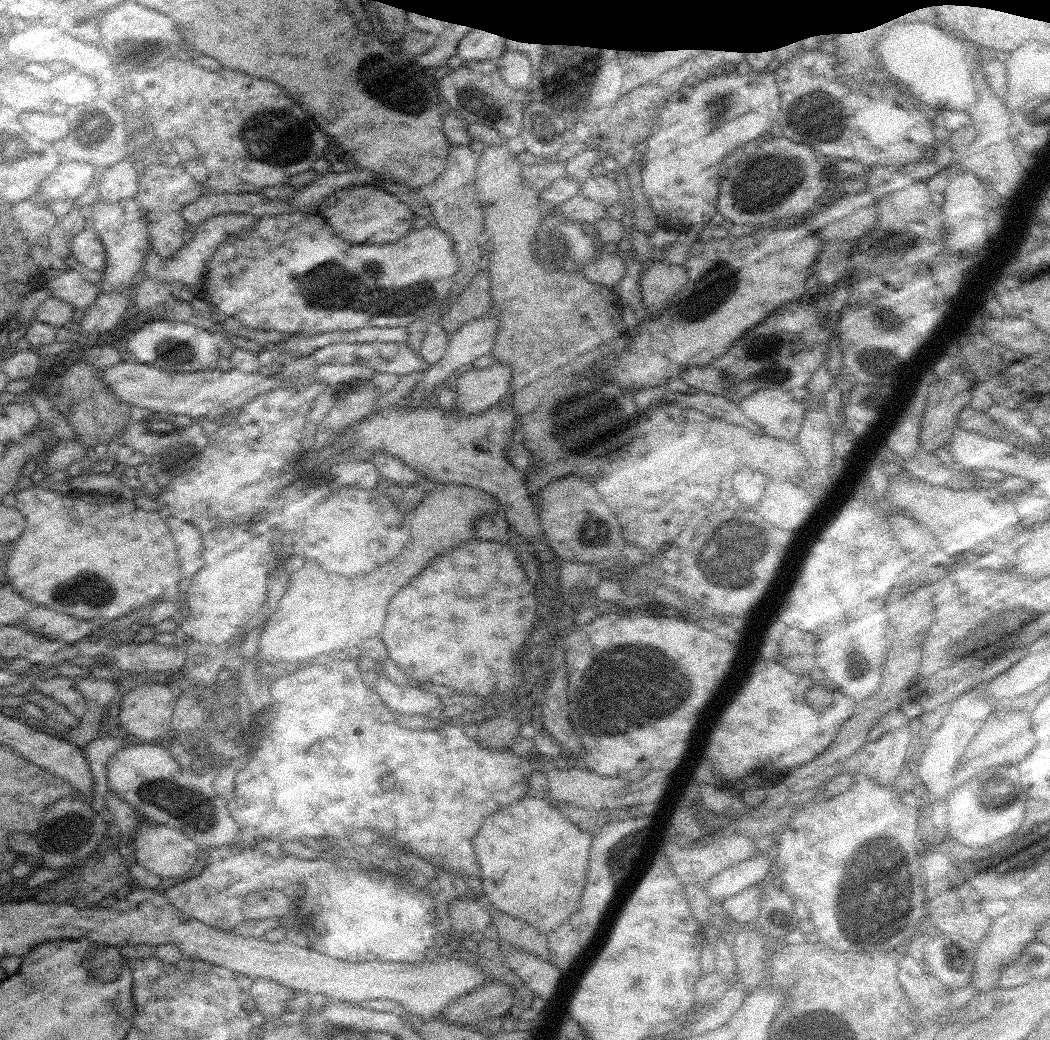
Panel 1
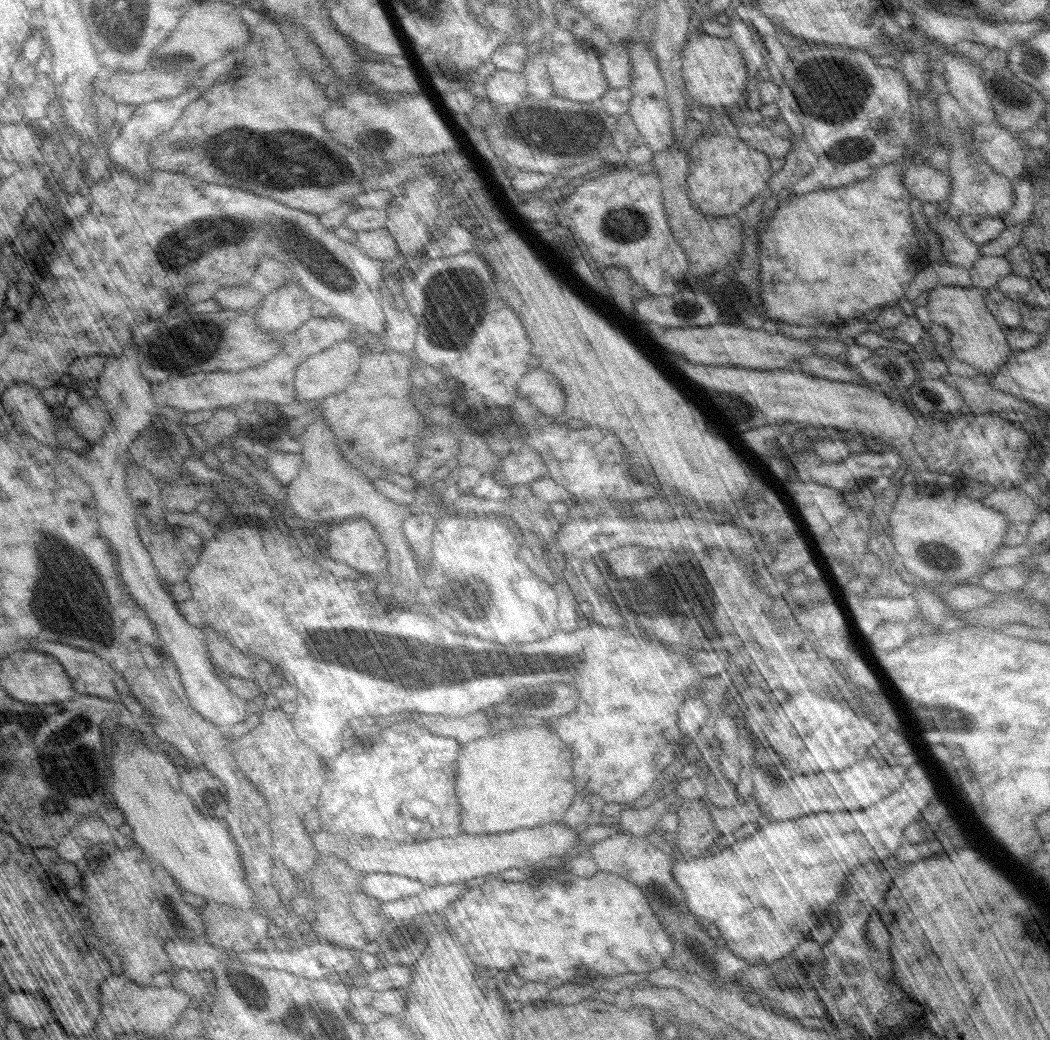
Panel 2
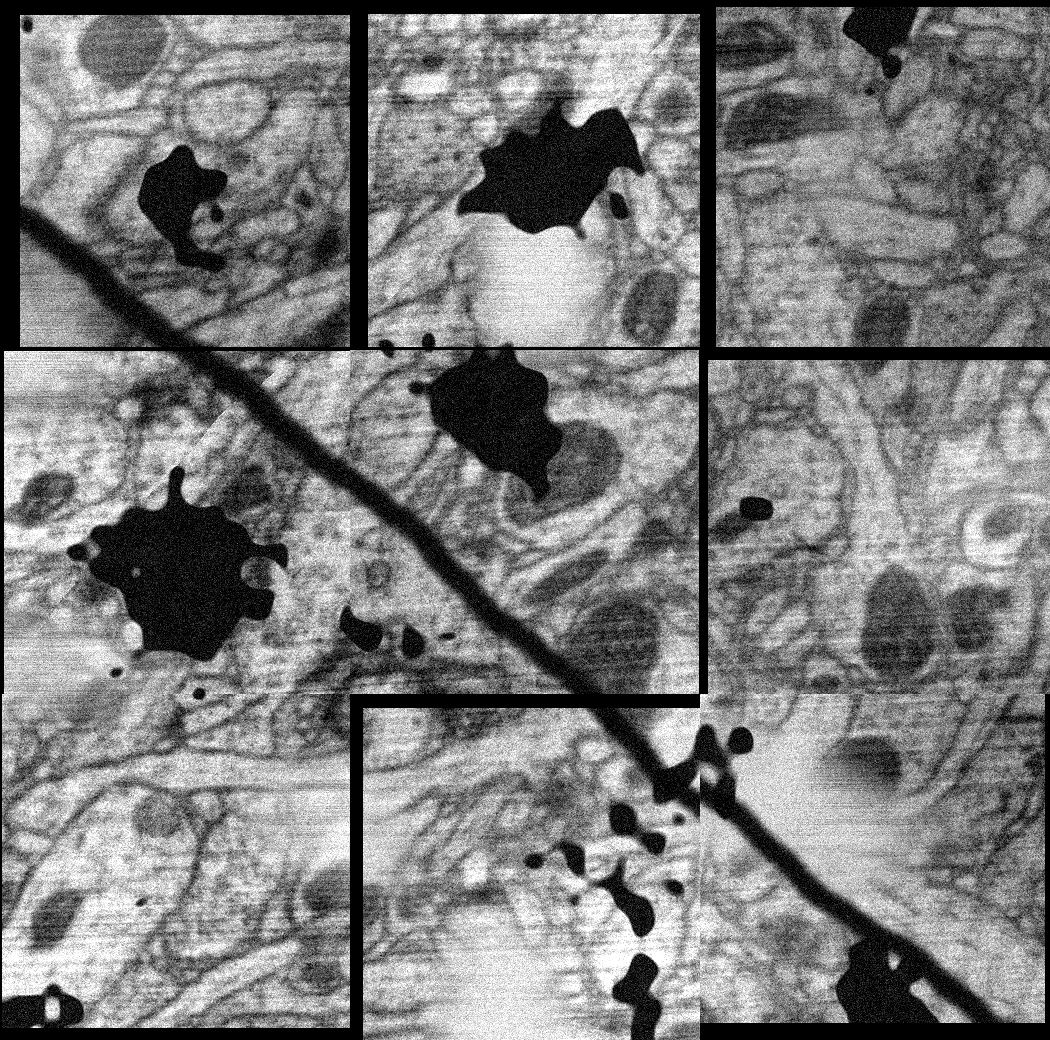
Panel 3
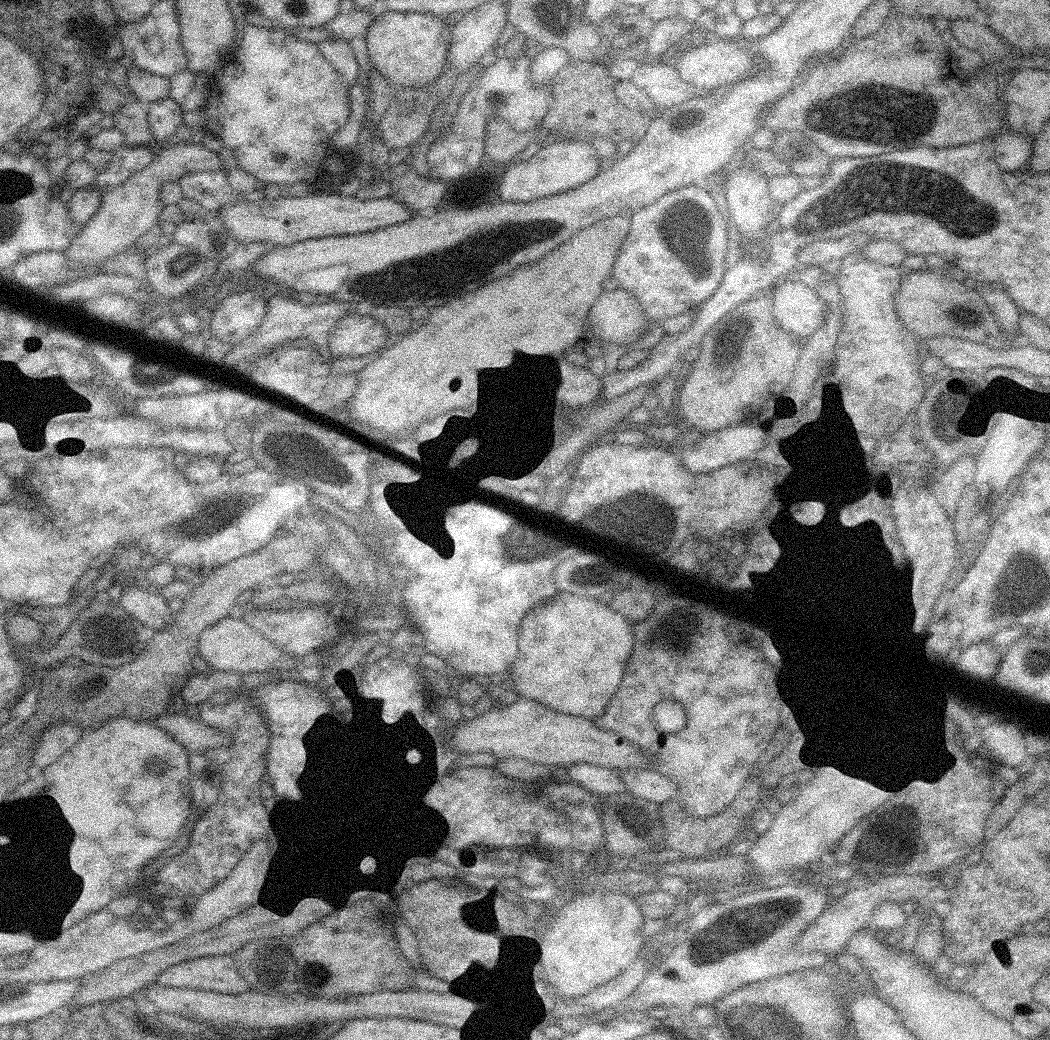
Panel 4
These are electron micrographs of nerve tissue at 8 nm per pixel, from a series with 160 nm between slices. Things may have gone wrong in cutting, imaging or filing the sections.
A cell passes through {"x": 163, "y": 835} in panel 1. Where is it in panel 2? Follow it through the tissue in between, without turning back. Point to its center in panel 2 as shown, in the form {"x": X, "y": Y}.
{"x": 859, "y": 787}

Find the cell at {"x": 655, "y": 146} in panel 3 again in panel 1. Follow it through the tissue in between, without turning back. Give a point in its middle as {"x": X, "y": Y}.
{"x": 778, "y": 413}

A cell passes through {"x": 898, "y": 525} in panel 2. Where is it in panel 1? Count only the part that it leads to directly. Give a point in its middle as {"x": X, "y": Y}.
{"x": 94, "y": 558}

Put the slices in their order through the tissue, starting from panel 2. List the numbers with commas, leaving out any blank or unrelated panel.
2, 4, 3, 1

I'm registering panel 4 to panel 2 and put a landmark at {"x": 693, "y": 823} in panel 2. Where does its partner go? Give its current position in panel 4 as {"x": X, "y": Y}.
{"x": 397, "y": 689}

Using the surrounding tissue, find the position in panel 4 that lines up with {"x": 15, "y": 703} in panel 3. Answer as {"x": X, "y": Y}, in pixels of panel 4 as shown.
{"x": 32, "y": 632}

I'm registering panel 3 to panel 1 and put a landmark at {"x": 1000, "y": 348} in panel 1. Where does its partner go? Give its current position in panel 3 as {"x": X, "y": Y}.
{"x": 936, "y": 66}

